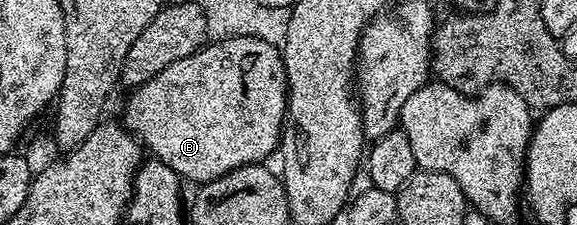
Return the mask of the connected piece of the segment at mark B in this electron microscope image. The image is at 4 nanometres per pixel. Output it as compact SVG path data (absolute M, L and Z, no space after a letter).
M253 34L240 36L239 38L219 38L197 50L194 54L184 56L184 60L176 60L164 68L152 80L148 80L142 86L133 87L129 91L130 99L126 102L126 111L123 112L121 121L140 139L143 147L153 157L160 159L168 168L178 173L179 178L187 183L201 184L211 182L228 172L232 172L241 166L252 166L267 161L270 153L279 149L282 141L284 123L288 117L288 85L286 82L286 68L282 59L282 51L275 43L266 42L262 38L256 38Z

